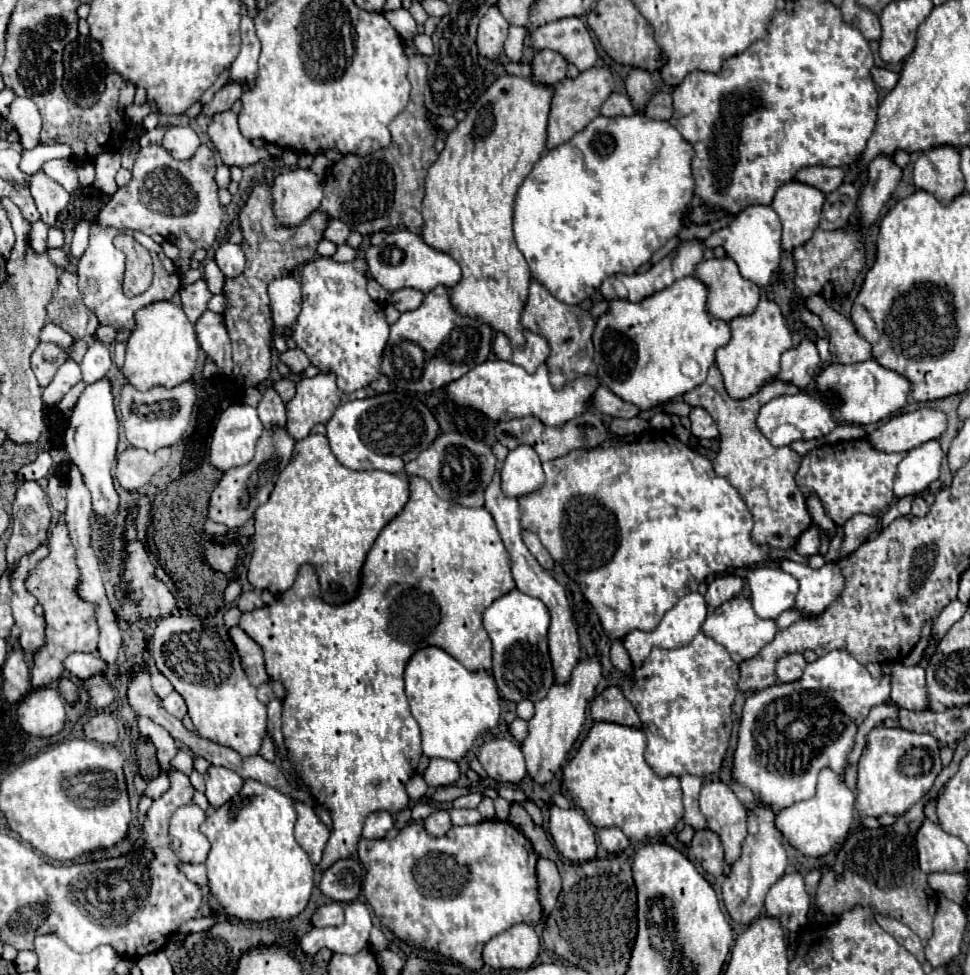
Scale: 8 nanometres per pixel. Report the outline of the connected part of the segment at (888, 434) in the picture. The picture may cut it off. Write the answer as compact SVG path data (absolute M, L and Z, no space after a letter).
M918 408L910 414L892 416L876 428L868 440L884 452L908 452L918 444L940 440L948 428L948 416L942 410Z

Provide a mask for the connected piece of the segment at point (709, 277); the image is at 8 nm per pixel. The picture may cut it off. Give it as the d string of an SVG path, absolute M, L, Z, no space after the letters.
M724 256L724 258L708 258L708 260L702 260L698 266L696 266L696 276L700 276L700 280L704 280L704 284L708 284L710 288L710 296L708 296L708 312L716 318L722 318L726 322L730 322L732 318L736 316L744 316L744 314L752 314L756 304L758 304L758 296L760 296L760 288L752 282L752 280L746 280L736 262L730 258L730 256Z

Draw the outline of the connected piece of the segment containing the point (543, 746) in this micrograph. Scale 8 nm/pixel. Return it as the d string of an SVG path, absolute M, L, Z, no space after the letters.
M592 656L588 660L582 660L574 670L568 682L554 684L544 700L536 704L536 714L528 722L528 738L522 742L522 752L526 758L528 774L538 782L544 784L552 780L554 772L562 766L566 760L572 744L582 732L584 726L584 712L590 700L596 694L596 686L602 678L602 664L600 656Z

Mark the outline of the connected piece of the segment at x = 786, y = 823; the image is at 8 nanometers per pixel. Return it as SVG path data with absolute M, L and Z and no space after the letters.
M822 768L818 774L816 796L804 802L796 802L788 808L782 808L776 816L776 826L790 840L790 844L806 856L824 856L832 850L836 842L840 842L852 822L854 822L854 792L848 788L844 778L830 768Z

